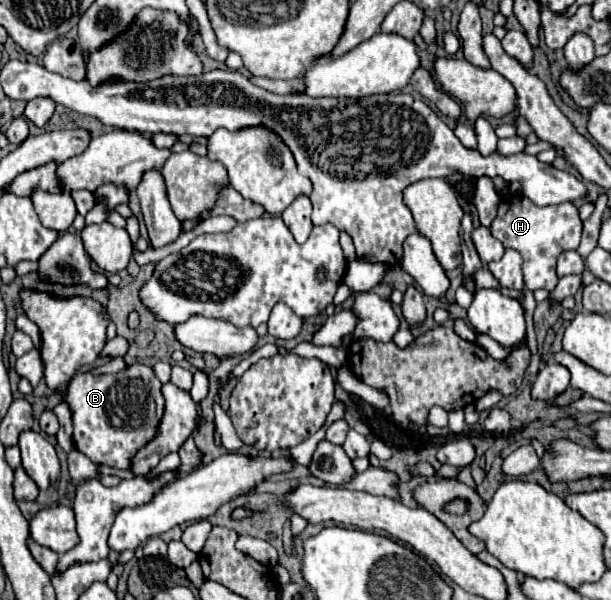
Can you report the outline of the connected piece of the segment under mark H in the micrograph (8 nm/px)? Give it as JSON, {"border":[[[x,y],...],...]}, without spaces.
{"border":[[[511,195],[499,203],[499,211],[495,221],[491,223],[491,233],[497,237],[505,249],[517,249],[523,257],[523,277],[525,287],[535,289],[547,289],[553,291],[557,285],[555,275],[555,261],[563,251],[577,249],[581,241],[583,221],[579,219],[577,207],[573,203],[561,203],[561,205],[549,205],[539,207],[531,203],[525,195]]]}

